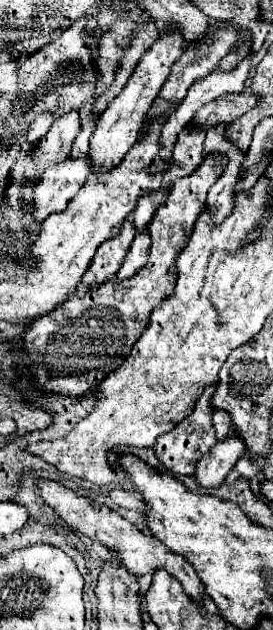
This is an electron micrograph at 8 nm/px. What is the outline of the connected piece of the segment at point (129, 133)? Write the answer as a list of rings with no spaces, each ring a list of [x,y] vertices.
[[[178,31],[162,33],[160,39],[138,61],[136,71],[128,79],[122,93],[100,115],[100,119],[96,123],[96,131],[90,137],[90,151],[88,151],[88,155],[92,155],[92,167],[98,173],[104,173],[104,171],[110,171],[112,167],[116,167],[116,163],[120,163],[120,159],[124,159],[124,155],[130,151],[132,143],[136,143],[136,137],[138,137],[138,131],[142,129],[148,107],[154,103],[156,95],[160,93],[160,87],[164,85],[164,81],[170,75],[170,69],[172,69],[174,61],[182,53],[184,53],[182,35]]]

